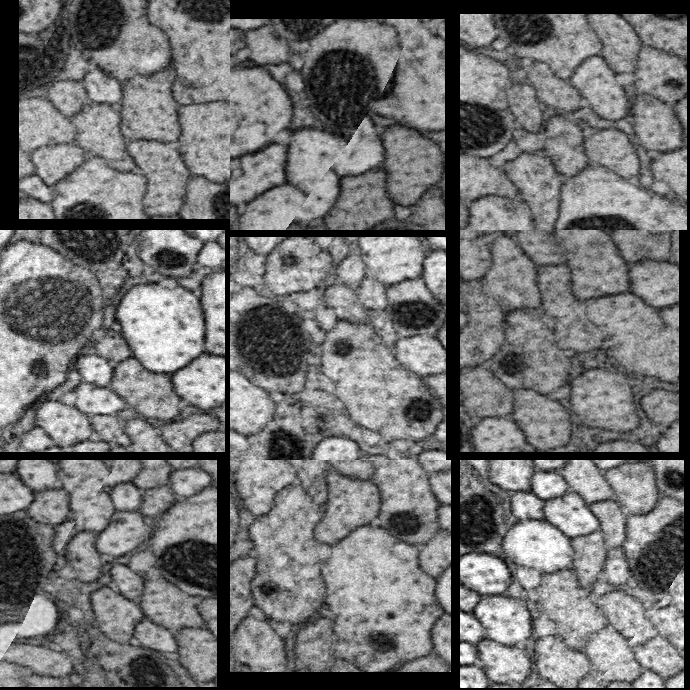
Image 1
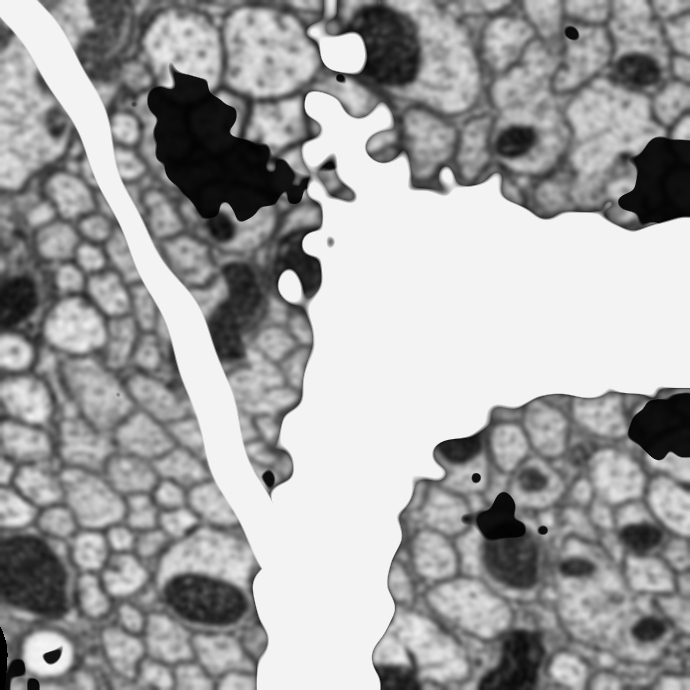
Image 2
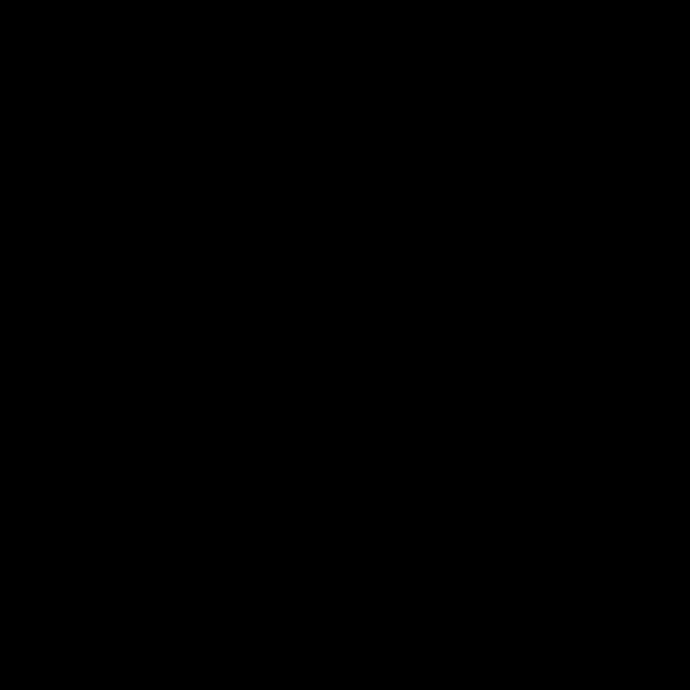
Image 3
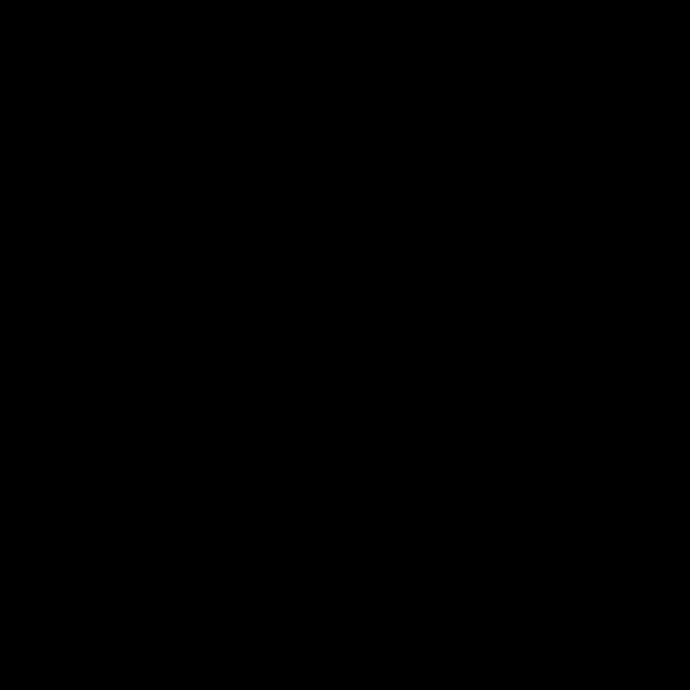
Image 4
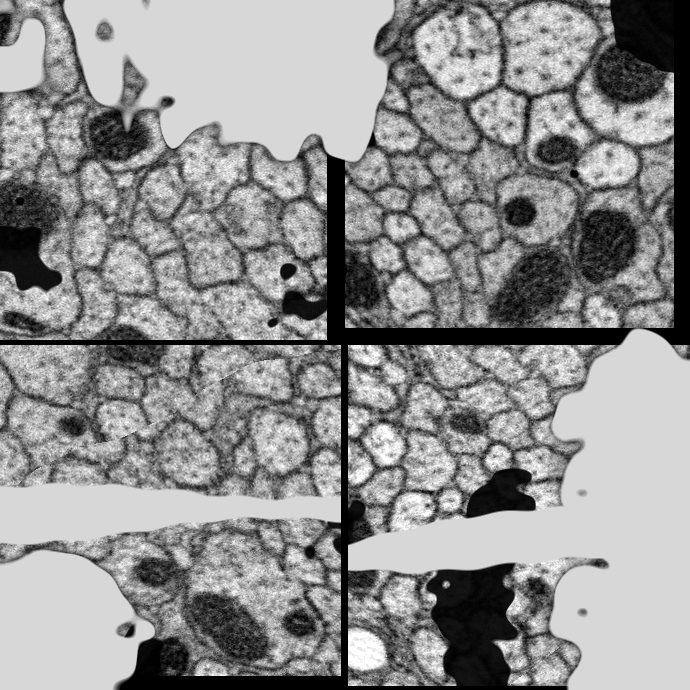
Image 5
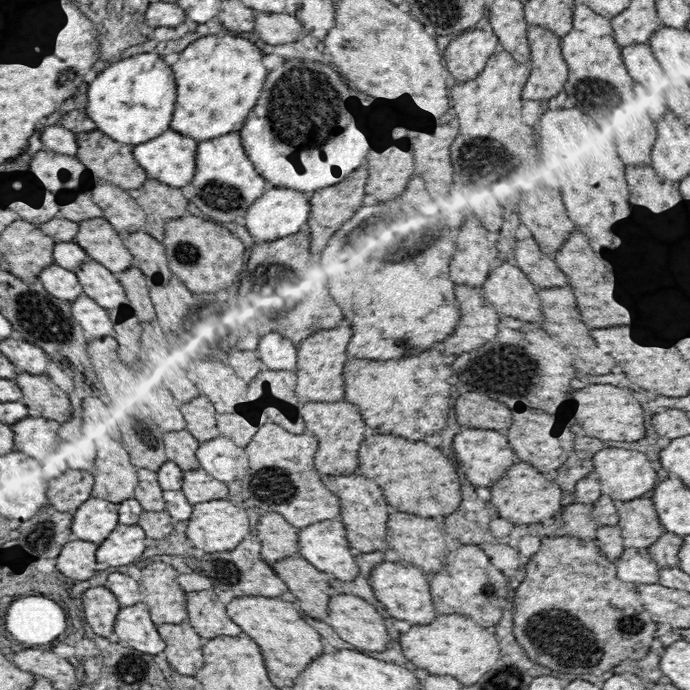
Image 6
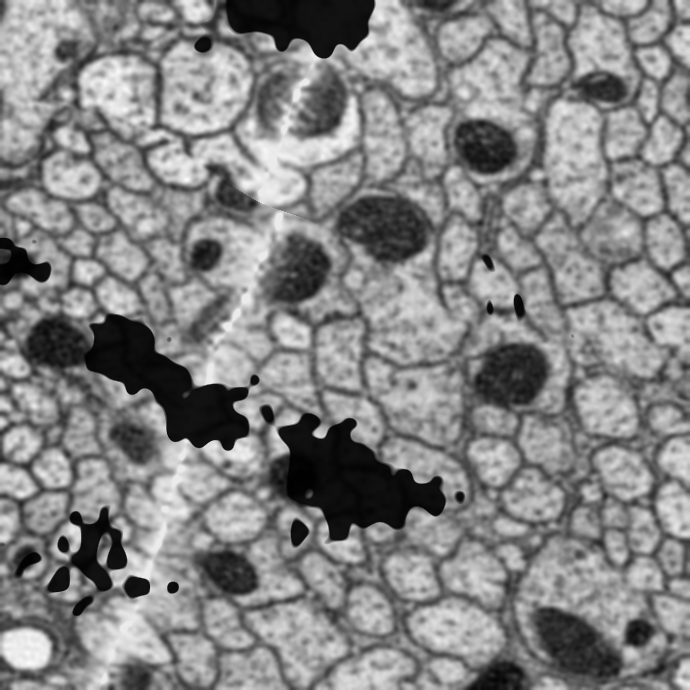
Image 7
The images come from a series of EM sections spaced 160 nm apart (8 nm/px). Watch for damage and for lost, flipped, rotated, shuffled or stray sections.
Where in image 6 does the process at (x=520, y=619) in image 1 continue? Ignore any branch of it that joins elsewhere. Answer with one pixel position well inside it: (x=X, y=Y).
(x=27, y=357)

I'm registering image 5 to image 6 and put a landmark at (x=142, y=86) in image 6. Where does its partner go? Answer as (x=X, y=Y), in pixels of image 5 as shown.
(x=464, y=39)

